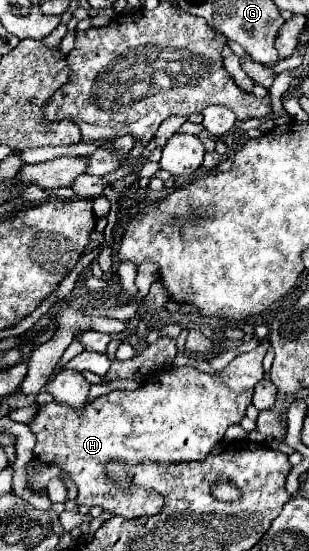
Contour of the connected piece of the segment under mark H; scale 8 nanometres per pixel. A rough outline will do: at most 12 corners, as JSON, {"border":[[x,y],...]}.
{"border":[[270,342],[220,378],[172,368],[70,412],[40,404],[34,458],[76,504],[154,516],[106,464],[204,460],[246,416]]}

